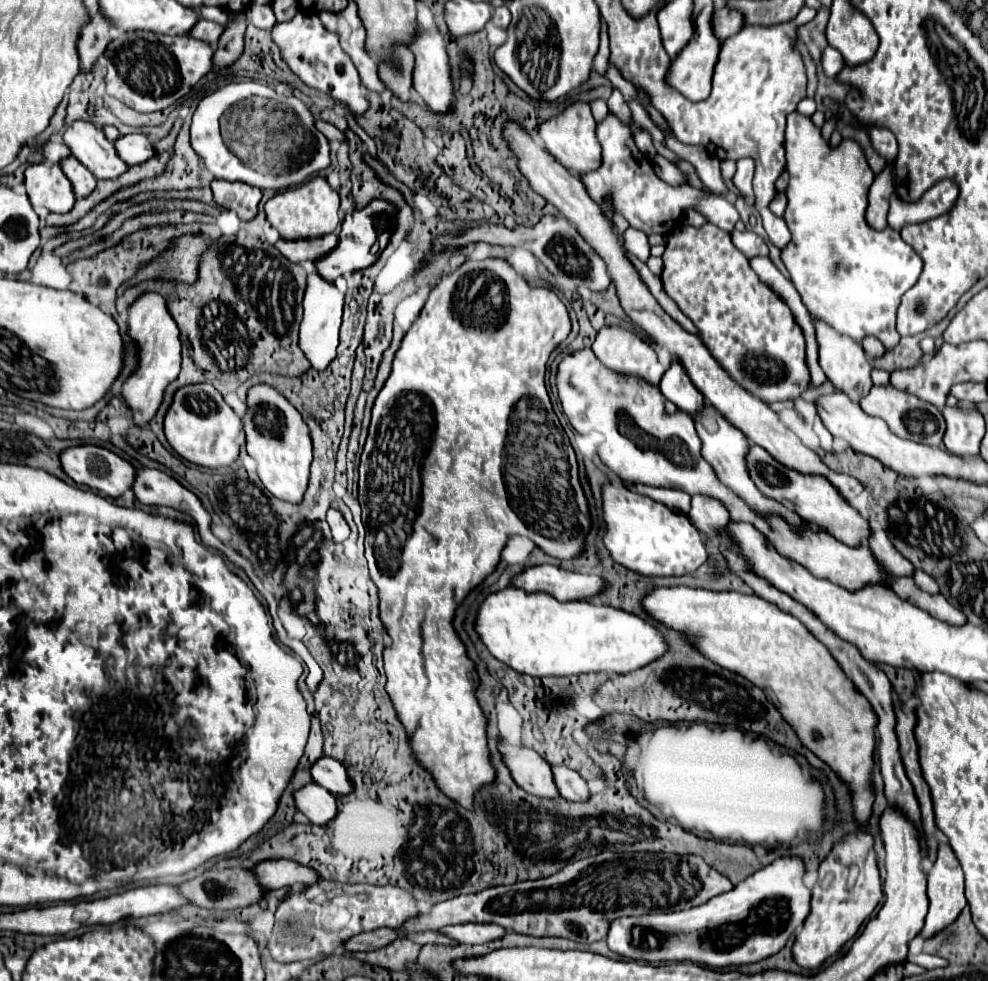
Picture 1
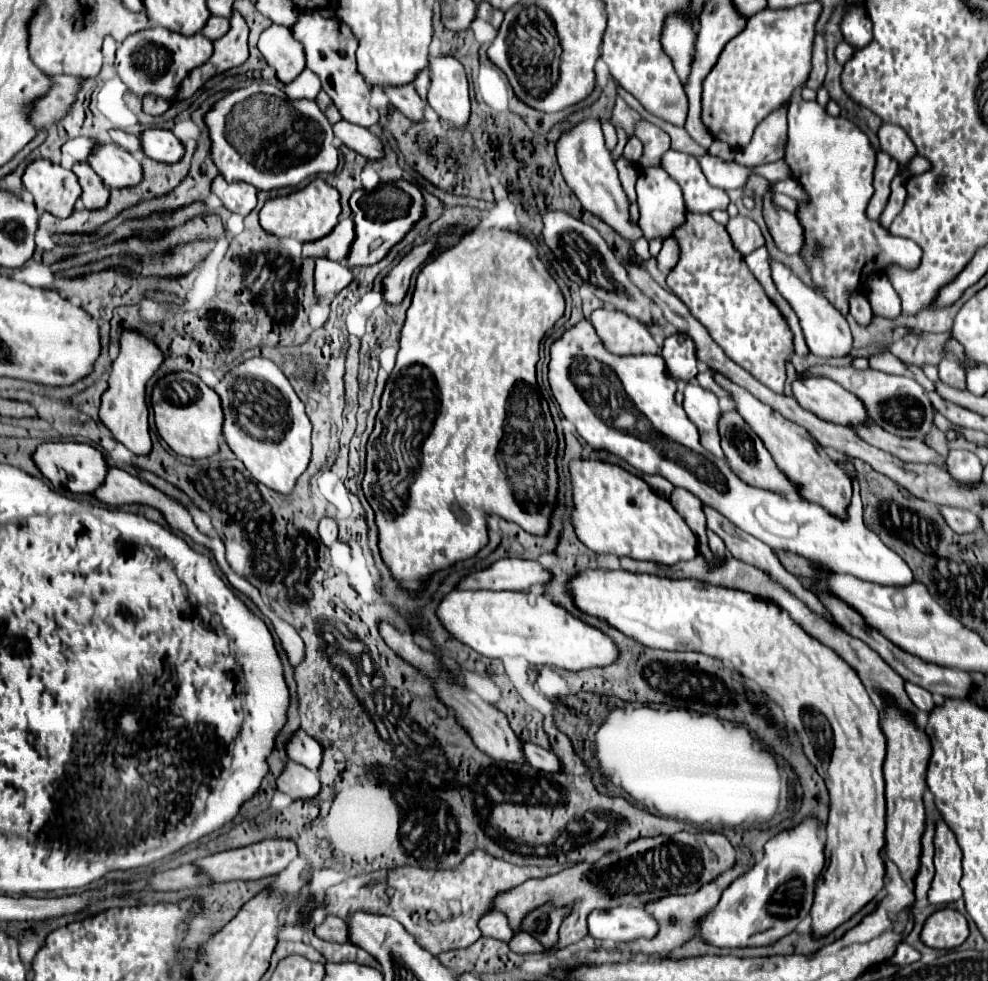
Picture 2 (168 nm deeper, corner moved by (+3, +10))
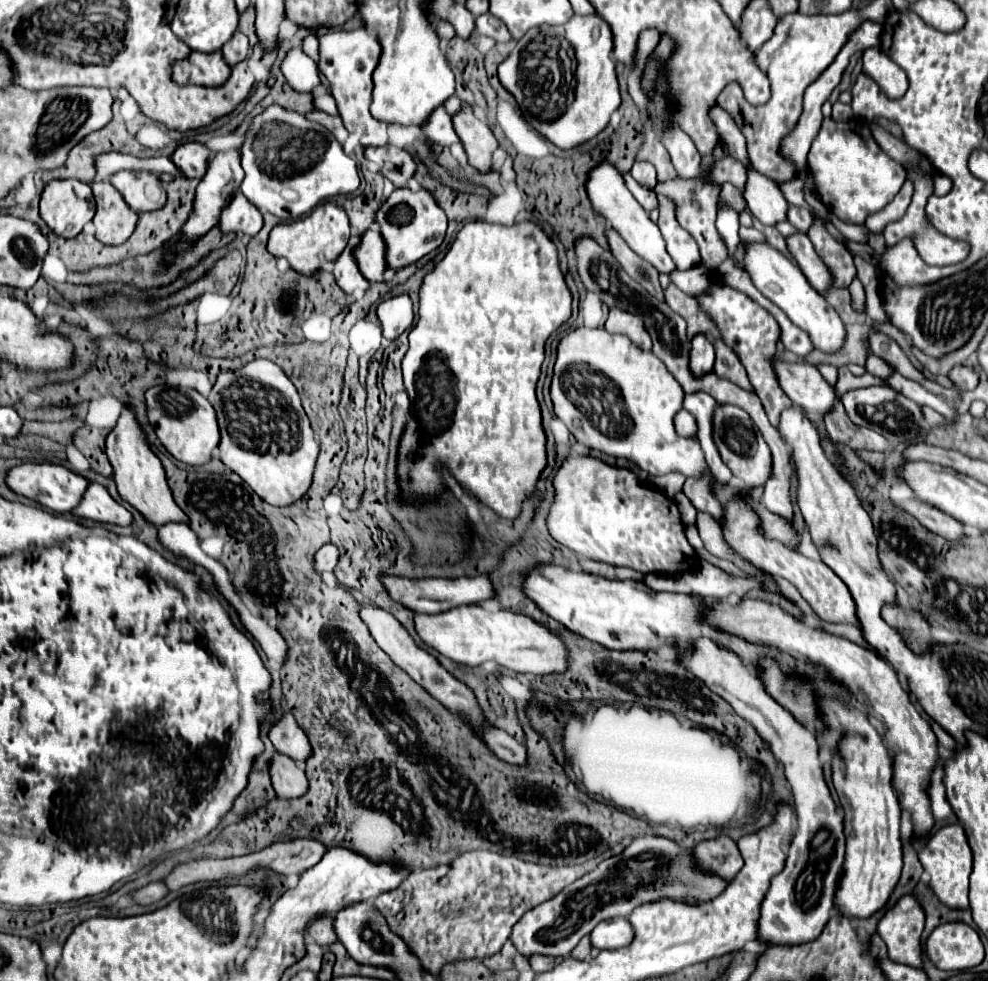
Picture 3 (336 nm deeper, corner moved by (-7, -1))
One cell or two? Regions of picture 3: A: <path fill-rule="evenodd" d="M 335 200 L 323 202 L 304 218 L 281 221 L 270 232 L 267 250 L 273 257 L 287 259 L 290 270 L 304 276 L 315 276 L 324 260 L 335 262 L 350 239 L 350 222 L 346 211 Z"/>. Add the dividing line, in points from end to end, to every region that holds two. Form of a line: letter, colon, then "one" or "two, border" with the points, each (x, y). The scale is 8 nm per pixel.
A: one

